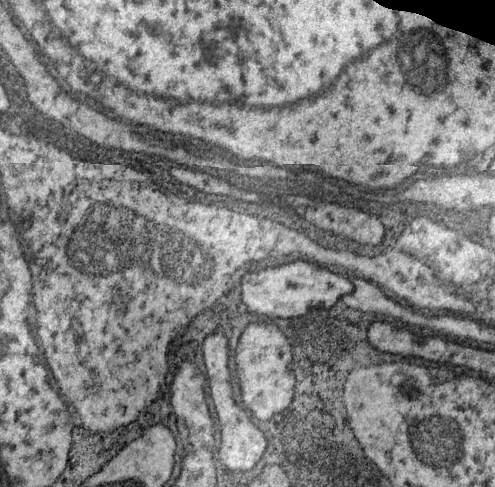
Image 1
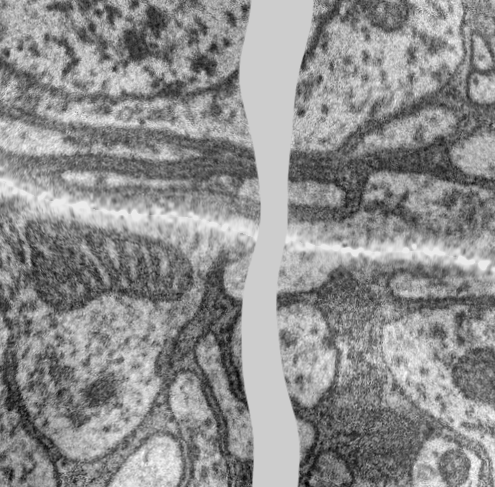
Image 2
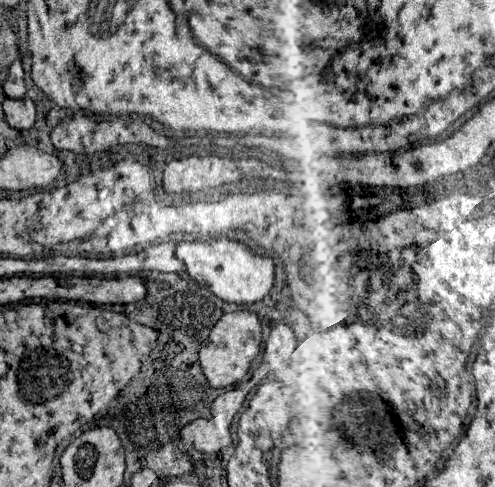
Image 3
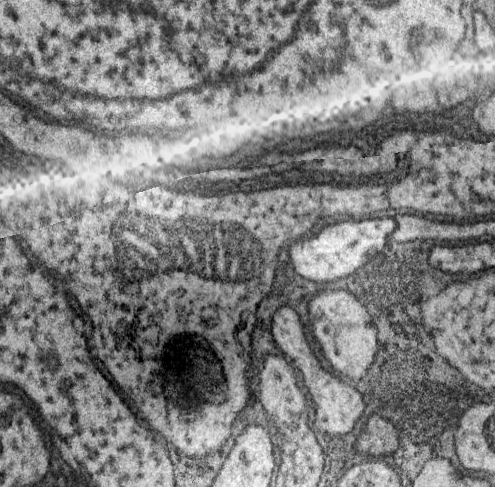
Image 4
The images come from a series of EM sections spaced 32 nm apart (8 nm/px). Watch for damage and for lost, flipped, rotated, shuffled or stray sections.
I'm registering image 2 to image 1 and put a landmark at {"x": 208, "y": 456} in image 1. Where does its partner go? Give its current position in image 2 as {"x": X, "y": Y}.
{"x": 216, "y": 450}

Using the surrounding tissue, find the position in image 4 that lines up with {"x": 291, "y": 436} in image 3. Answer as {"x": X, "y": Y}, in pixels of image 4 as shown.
{"x": 261, "y": 414}

